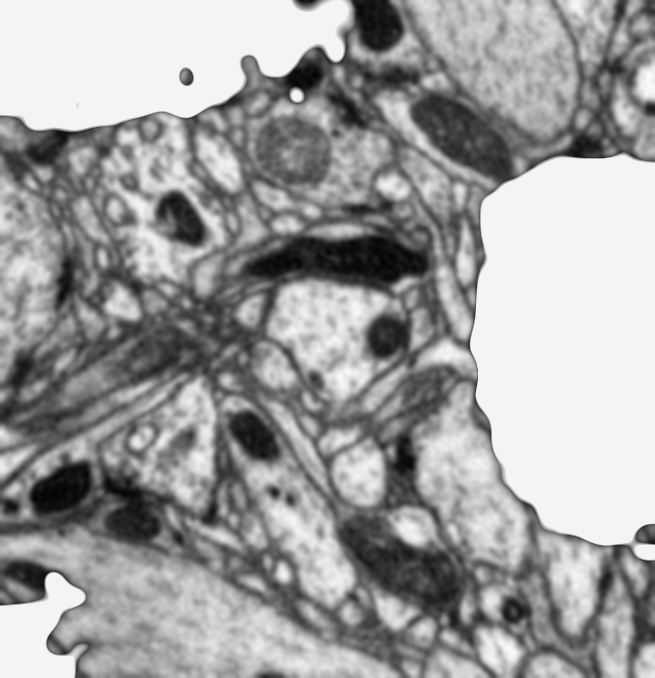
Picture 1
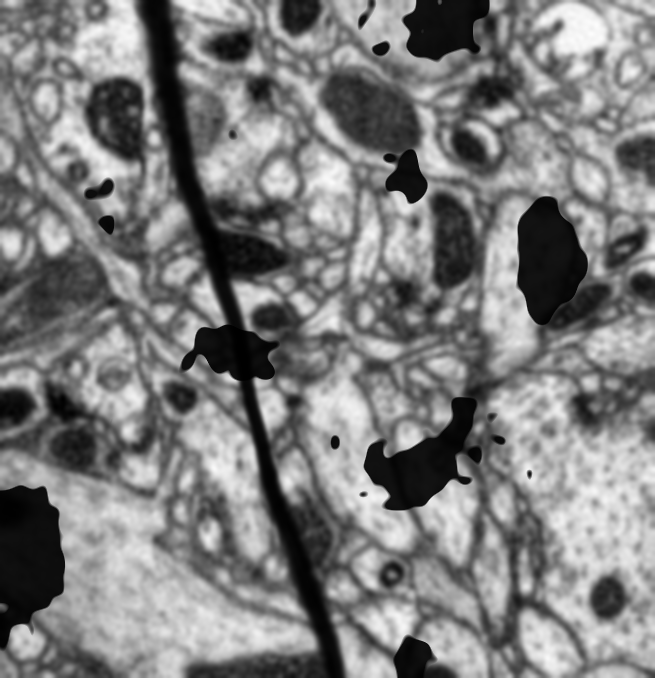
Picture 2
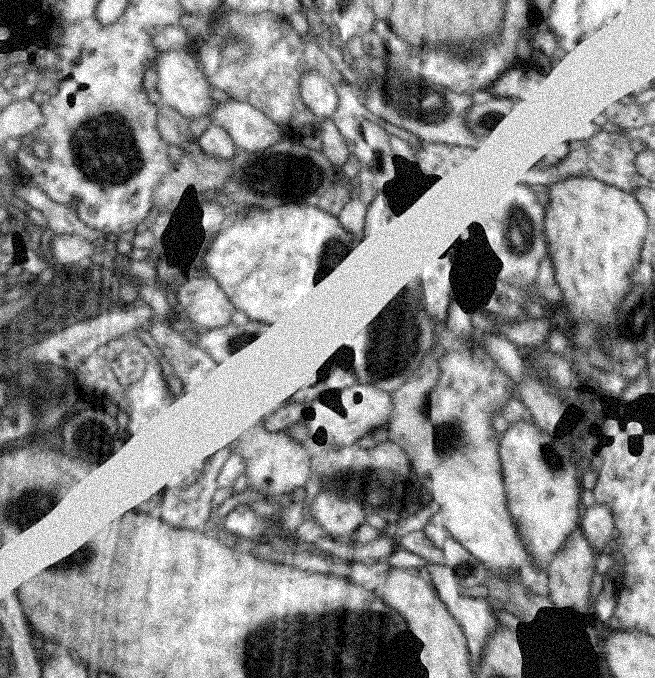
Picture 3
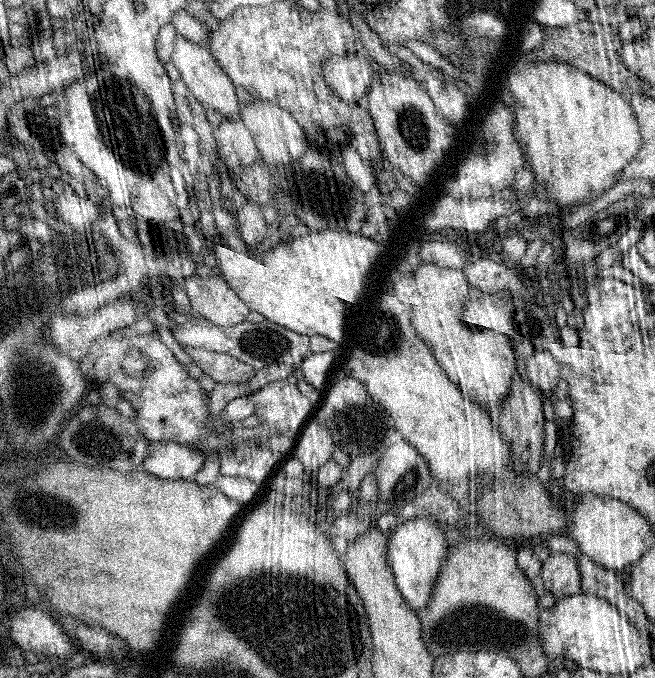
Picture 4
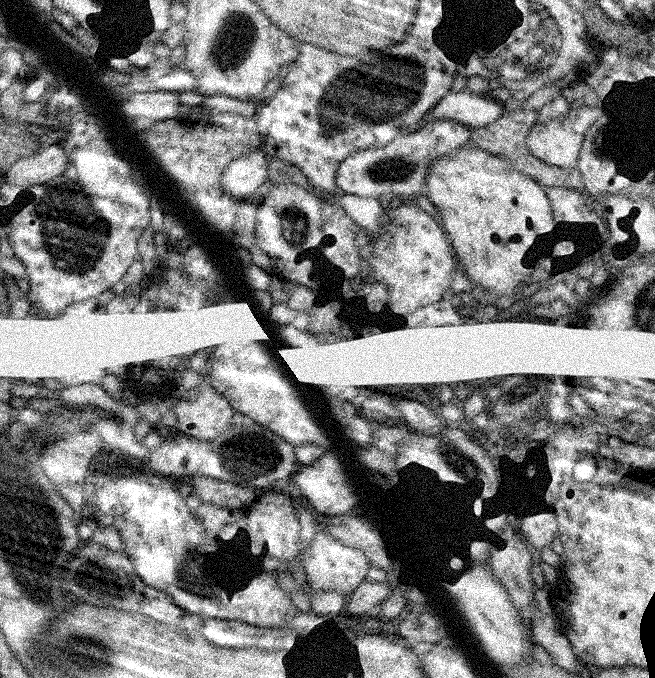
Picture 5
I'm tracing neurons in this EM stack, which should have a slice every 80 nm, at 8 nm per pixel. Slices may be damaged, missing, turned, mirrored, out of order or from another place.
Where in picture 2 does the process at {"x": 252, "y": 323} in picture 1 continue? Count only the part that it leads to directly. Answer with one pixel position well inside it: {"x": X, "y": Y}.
{"x": 178, "y": 272}

